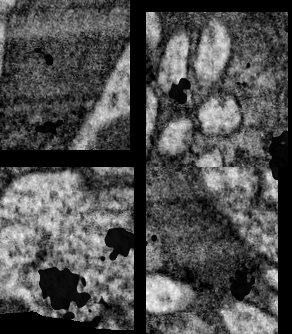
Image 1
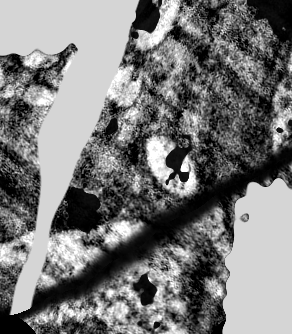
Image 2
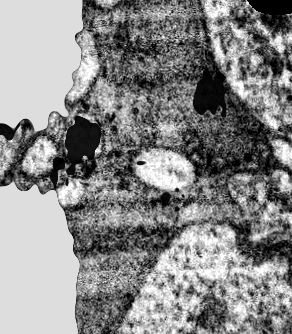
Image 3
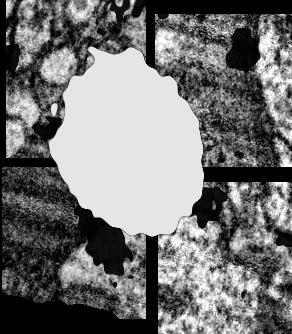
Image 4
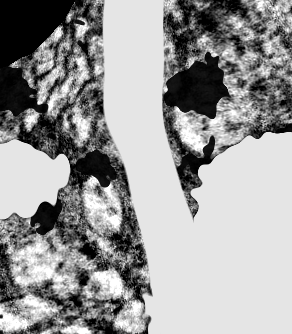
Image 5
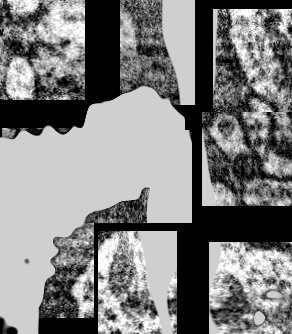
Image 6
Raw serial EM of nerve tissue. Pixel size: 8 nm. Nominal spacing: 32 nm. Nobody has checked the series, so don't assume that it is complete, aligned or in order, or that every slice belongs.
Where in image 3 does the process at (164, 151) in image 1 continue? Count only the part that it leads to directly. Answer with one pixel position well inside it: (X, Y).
(39, 159)

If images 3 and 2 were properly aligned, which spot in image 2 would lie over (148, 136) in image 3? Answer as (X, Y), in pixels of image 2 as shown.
(172, 119)

